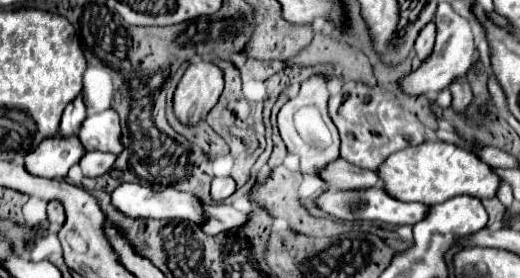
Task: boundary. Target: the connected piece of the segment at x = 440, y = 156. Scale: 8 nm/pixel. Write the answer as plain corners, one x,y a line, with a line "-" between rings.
435,141
407,147
399,153
393,153
381,167
379,177
387,193
401,201
417,201
425,205
437,205
457,195
471,195
477,199
493,199
501,187
501,177
495,169
483,163
475,153
459,149
457,145

